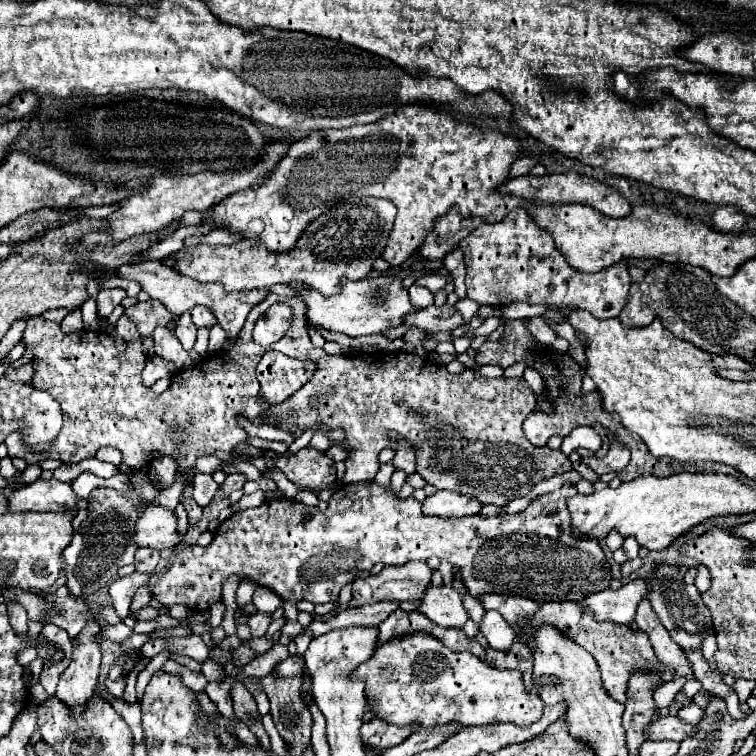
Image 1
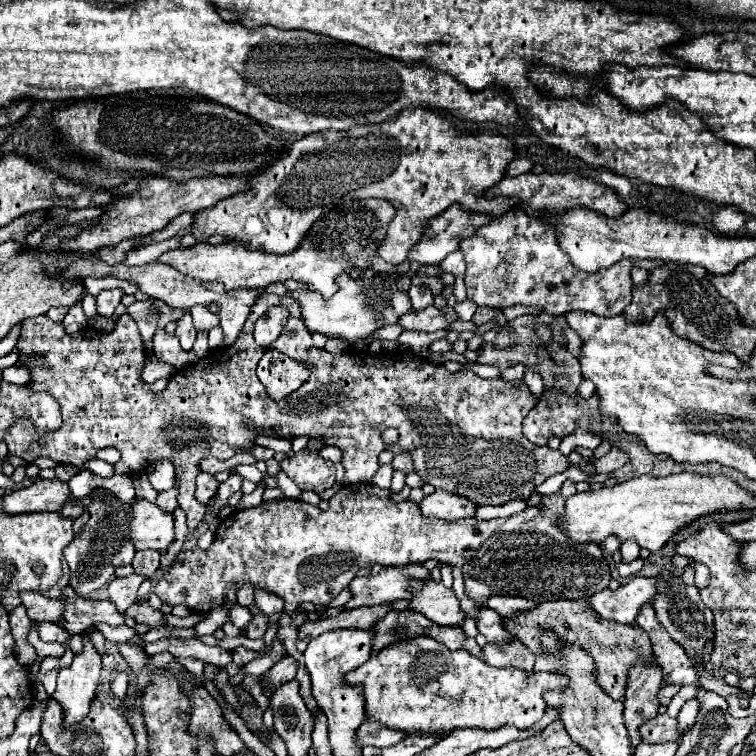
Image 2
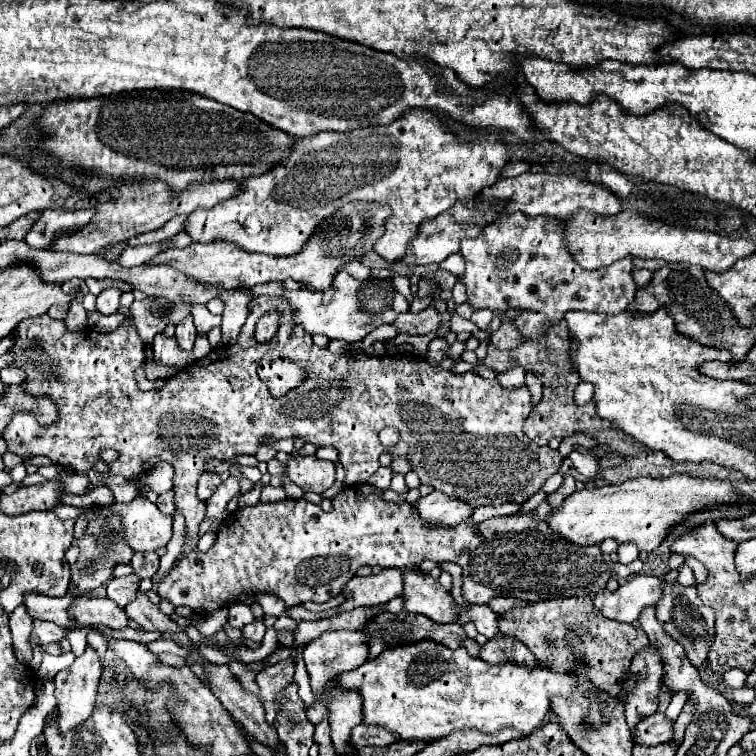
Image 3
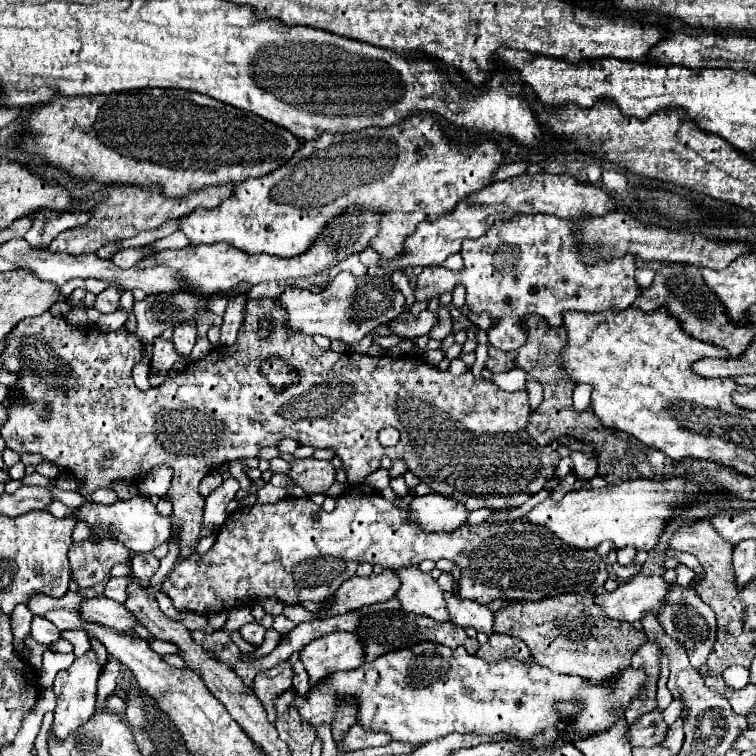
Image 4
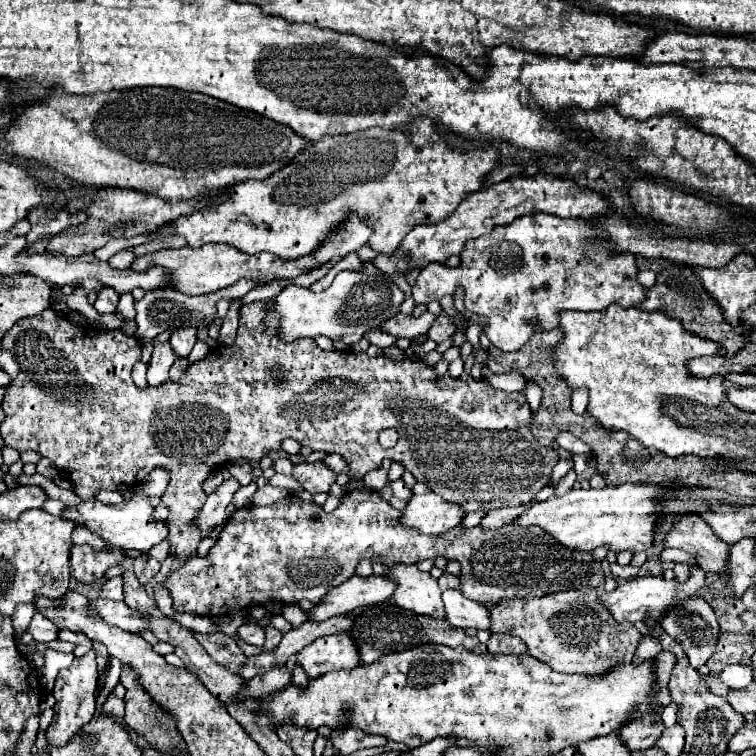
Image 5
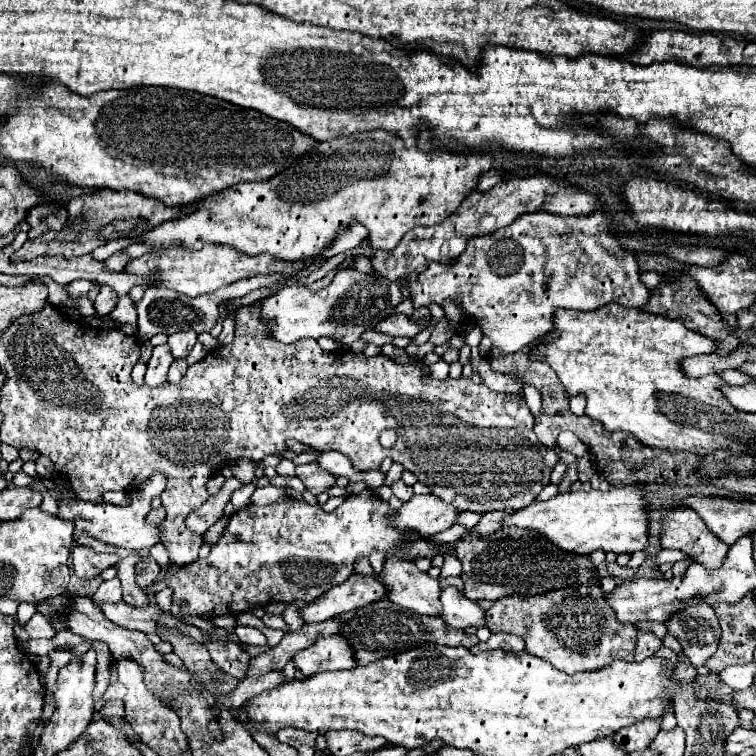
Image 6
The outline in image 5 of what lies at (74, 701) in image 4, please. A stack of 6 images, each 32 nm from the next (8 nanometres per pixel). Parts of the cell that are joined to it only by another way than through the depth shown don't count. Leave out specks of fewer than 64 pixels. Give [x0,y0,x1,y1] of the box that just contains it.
[46,650,98,748]

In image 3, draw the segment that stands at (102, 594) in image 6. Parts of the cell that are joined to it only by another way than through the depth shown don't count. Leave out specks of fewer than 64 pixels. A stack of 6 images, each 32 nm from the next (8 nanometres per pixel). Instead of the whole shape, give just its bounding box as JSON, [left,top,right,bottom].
[106,574,140,606]

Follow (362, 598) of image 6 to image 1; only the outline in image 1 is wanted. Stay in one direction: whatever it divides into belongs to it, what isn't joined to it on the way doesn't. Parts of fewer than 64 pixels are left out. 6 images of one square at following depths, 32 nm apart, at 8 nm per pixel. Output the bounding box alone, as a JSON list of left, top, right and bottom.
[348,562,432,606]

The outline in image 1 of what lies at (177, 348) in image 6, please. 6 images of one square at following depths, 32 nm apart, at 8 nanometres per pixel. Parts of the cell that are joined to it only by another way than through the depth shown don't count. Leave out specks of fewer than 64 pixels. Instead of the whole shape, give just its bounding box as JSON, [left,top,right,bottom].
[174,312,196,350]

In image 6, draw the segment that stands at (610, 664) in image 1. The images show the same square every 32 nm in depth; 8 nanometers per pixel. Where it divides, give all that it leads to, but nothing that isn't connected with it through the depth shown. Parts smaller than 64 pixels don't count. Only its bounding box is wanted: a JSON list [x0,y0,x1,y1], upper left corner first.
[486,568,638,674]

